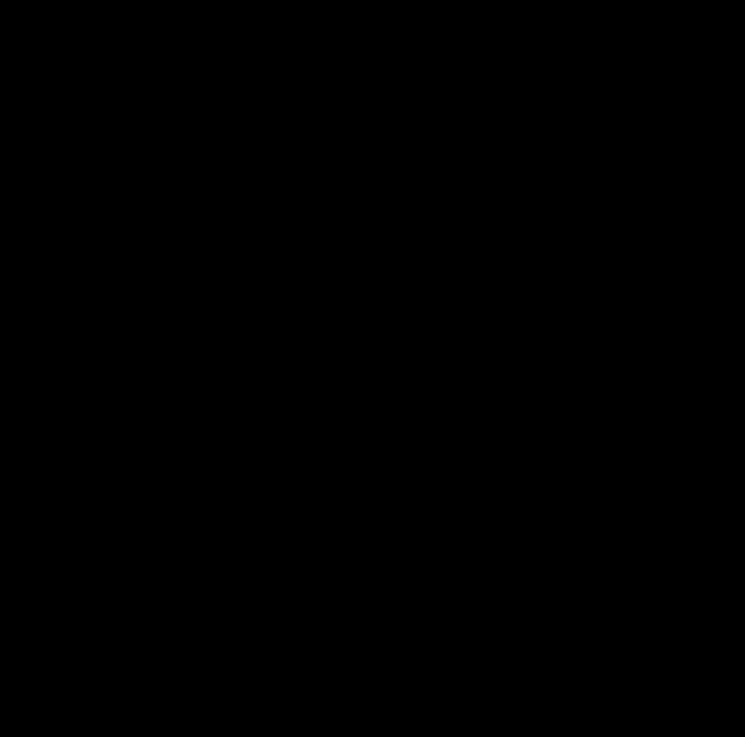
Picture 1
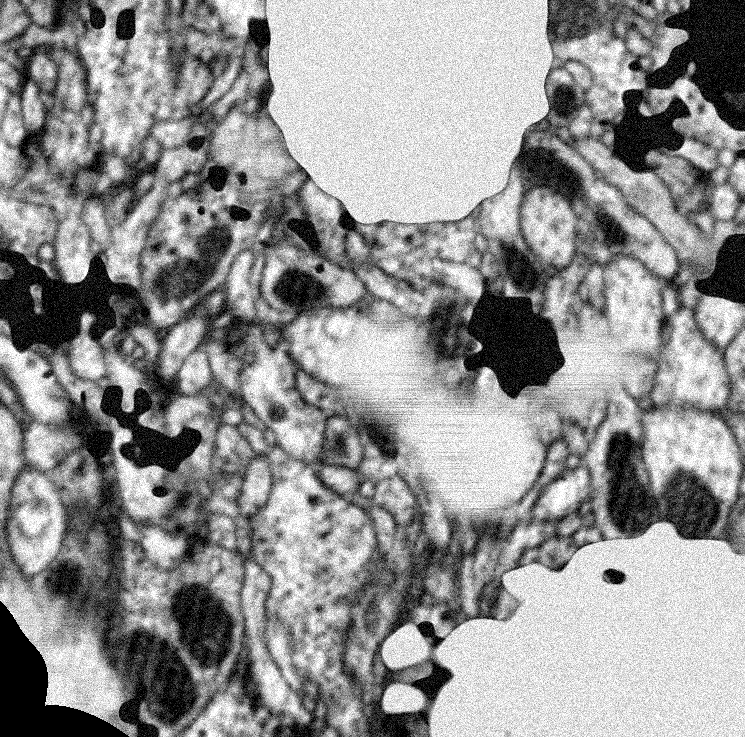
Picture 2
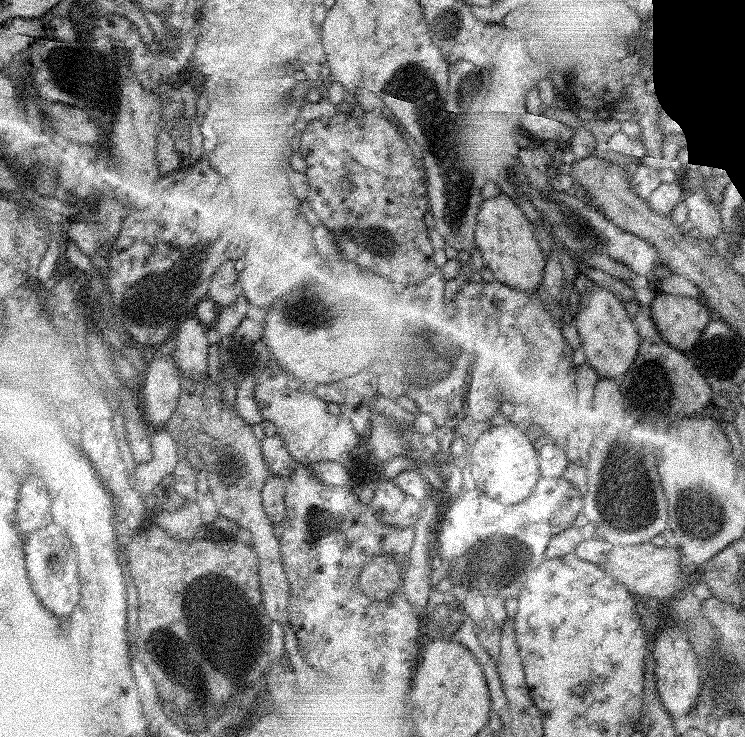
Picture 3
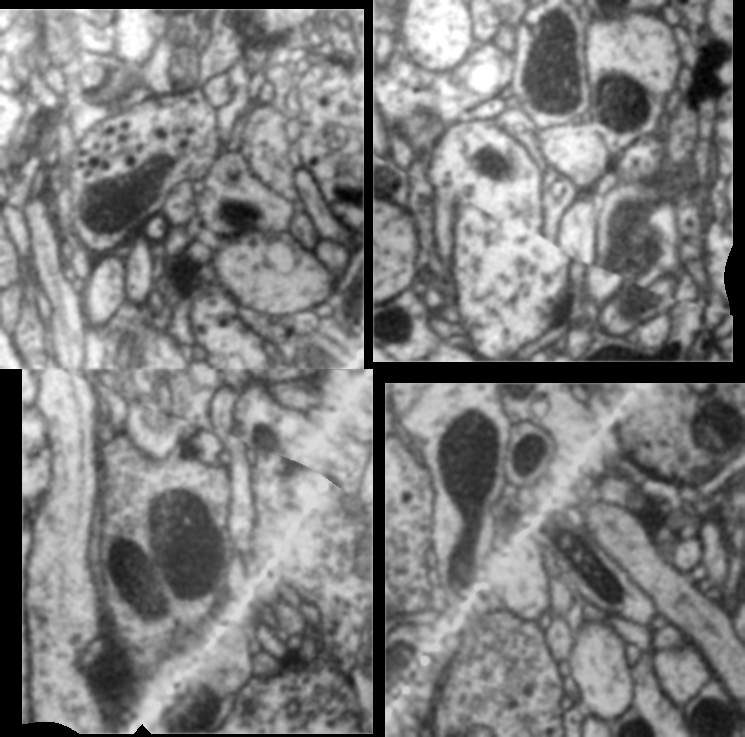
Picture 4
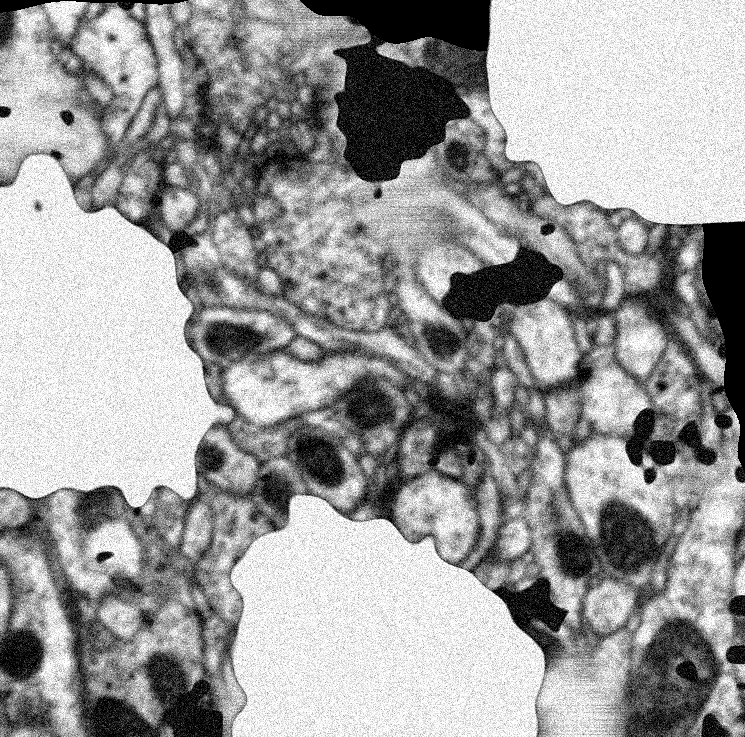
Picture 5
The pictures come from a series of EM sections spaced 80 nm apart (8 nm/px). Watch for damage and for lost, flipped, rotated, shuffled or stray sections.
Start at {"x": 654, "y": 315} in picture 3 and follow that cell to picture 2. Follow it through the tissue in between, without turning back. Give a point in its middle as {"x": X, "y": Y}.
{"x": 722, "y": 311}

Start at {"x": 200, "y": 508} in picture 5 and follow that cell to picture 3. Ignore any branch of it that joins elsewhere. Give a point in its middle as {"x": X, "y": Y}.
{"x": 273, "y": 498}

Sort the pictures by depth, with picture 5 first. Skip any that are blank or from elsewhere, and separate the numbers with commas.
5, 2, 4, 3

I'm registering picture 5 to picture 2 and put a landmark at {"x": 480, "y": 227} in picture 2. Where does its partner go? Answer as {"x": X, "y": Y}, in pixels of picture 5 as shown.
{"x": 387, "y": 294}

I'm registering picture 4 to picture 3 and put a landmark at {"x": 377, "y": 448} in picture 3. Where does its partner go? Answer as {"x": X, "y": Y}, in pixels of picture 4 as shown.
{"x": 336, "y": 380}

